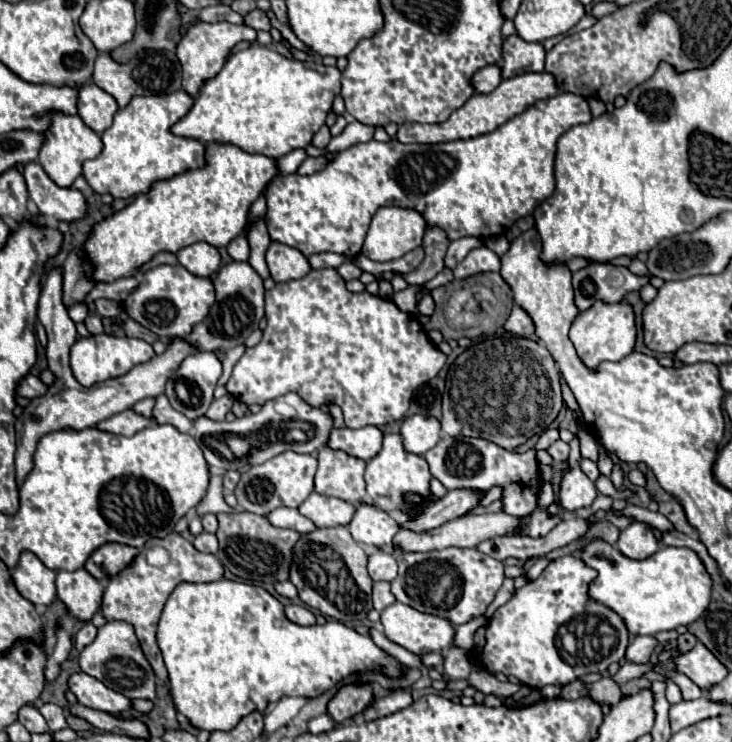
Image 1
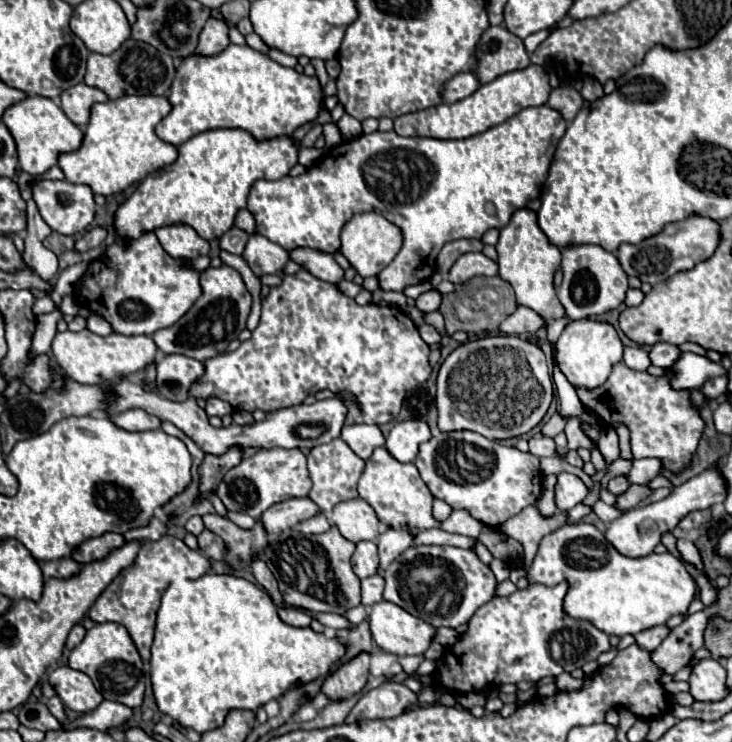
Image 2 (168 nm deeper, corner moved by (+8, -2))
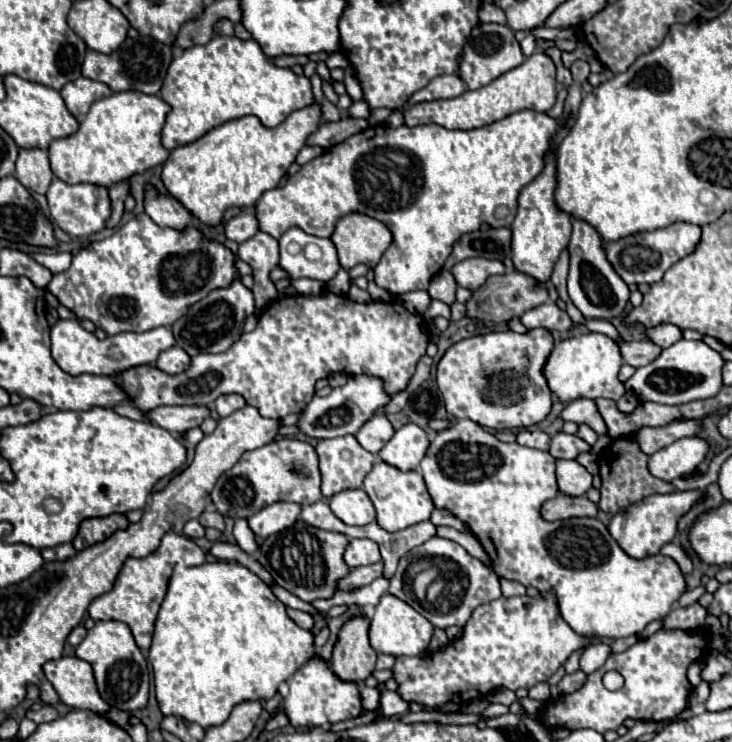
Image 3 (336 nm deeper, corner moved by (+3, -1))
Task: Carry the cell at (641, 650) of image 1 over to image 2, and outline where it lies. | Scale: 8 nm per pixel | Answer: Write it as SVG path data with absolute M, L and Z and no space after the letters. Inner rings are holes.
M661 625L661 627L651 627L649 631L637 633L637 635L635 635L635 643L637 643L641 649L645 649L645 651L655 651L655 649L661 645L661 641L667 637L667 633L669 633L669 629L667 629L665 625Z

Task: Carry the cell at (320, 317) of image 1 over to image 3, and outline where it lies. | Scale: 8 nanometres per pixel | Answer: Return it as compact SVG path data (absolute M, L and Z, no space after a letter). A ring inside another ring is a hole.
M332 292L320 296L284 296L260 314L258 326L252 332L244 332L240 340L222 354L192 356L188 370L180 374L166 374L152 364L142 364L112 376L112 380L128 394L130 404L142 412L150 412L164 404L212 406L220 394L242 394L246 404L258 406L262 416L284 418L304 410L314 396L314 384L332 372L374 374L386 378L386 390L390 390L390 394L402 392L414 374L416 362L426 354L428 338L430 334L424 318L410 314L398 300L358 304Z

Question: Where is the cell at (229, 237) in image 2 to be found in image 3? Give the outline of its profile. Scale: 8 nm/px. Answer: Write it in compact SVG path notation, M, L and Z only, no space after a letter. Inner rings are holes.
M244 208L238 216L226 222L226 238L238 244L252 238L256 232L258 232L258 218L256 218L254 208L248 208L248 210Z

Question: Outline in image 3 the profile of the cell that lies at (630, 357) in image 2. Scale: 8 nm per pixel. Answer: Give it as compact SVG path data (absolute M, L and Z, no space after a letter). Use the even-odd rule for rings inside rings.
M588 320L588 322L586 322L586 326L588 326L592 332L600 332L600 334L610 336L610 338L612 338L612 340L616 340L616 342L620 342L620 340L622 340L622 338L618 336L616 328L614 328L610 322L606 322L606 320Z

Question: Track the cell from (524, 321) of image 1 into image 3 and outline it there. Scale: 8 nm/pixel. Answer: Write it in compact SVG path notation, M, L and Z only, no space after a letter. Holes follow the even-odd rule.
M540 304L524 312L520 320L526 328L546 328L546 330L558 330L558 332L566 332L574 326L566 310L558 308L556 304Z

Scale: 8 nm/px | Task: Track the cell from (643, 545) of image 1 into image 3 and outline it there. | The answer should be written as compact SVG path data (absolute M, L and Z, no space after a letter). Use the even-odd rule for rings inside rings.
M690 490L690 492L674 492L674 494L654 494L648 496L632 506L628 506L626 510L618 512L612 516L608 530L612 534L612 538L618 542L618 546L632 558L646 558L646 556L654 556L660 552L660 548L668 542L674 540L676 536L676 524L680 520L680 516L684 516L696 500L702 498L700 490Z

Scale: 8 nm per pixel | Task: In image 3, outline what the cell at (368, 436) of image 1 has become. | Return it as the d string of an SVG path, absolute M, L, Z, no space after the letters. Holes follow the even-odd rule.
M384 414L374 416L370 422L366 422L366 426L362 426L362 430L356 434L356 440L372 454L378 454L378 450L394 436L394 428L388 422L388 418Z

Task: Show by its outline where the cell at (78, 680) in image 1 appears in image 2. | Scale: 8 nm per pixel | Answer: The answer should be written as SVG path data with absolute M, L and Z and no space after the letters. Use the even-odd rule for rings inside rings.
M71 667L53 669L49 673L47 681L55 687L59 699L71 711L89 713L89 711L97 709L101 705L101 701L103 701L101 693L93 687L91 679L81 671L73 671Z

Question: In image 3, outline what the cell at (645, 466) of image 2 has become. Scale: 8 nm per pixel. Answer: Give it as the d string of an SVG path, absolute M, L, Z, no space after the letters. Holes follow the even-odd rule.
M700 436L680 438L674 444L650 456L650 474L666 482L680 478L680 476L688 476L696 472L698 464L708 454L708 448L710 444Z

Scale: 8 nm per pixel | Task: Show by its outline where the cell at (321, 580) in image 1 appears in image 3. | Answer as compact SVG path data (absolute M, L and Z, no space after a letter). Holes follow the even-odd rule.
M308 524L290 526L278 534L268 536L260 550L254 554L256 560L274 576L276 584L296 594L304 602L318 598L330 598L336 592L338 578L348 574L348 566L342 558L348 538L338 532L326 532Z

